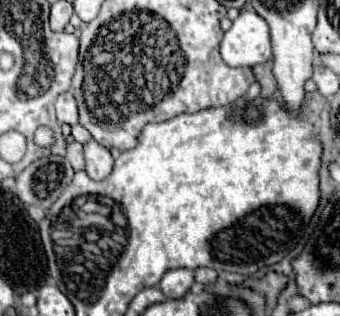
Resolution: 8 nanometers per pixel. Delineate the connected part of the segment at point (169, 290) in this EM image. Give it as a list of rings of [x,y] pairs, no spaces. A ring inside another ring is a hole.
[[[170,269],[164,273],[162,281],[158,283],[166,297],[180,299],[186,295],[186,291],[194,283],[194,271],[192,269]]]

